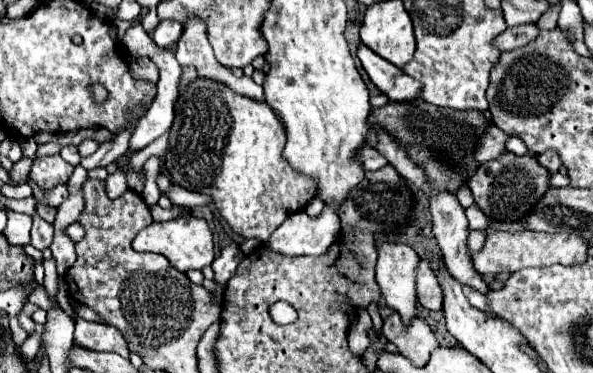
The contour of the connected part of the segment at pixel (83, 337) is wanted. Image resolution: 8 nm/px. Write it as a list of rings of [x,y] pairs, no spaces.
[[[70,301],[70,305],[74,309],[74,323],[76,323],[74,343],[76,345],[82,345],[90,351],[112,351],[112,353],[118,353],[122,357],[130,355],[128,345],[126,345],[122,333],[118,333],[118,329],[114,329],[110,325],[84,321],[82,317],[76,315],[76,303]]]

